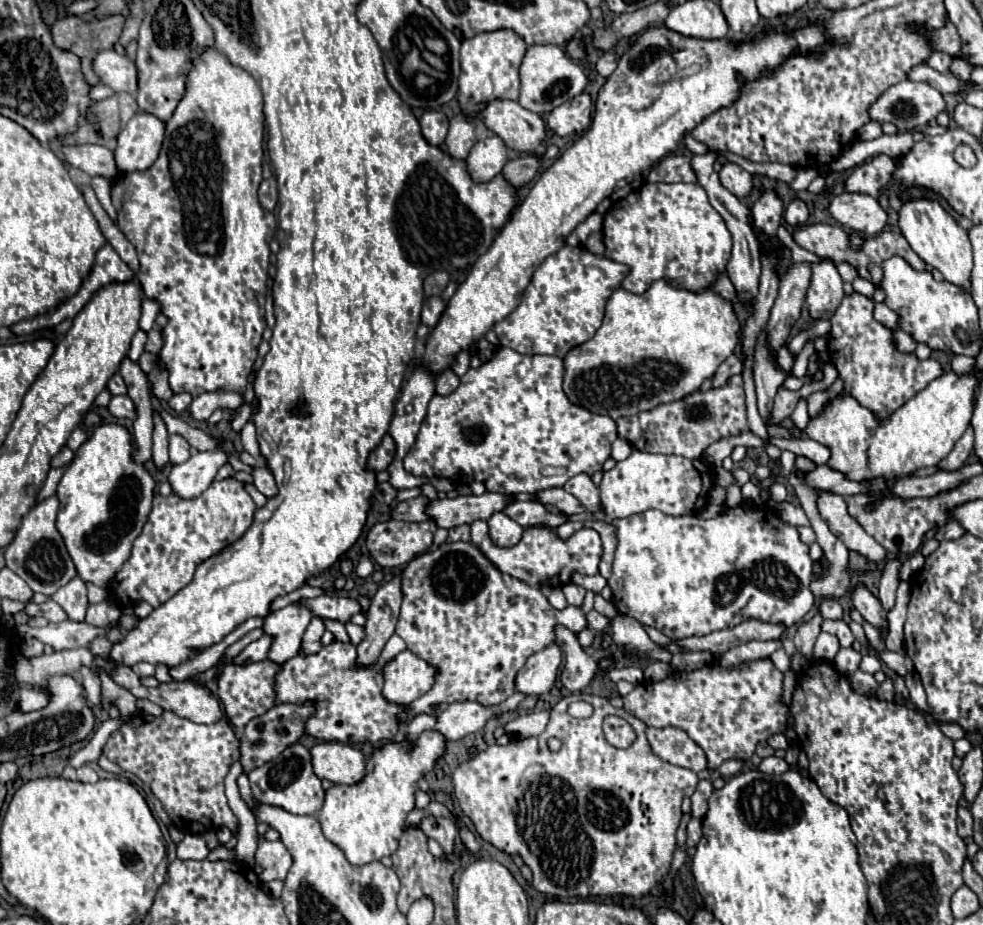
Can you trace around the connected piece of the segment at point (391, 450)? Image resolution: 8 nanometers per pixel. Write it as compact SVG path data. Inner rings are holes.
M384 435L382 443L370 453L368 457L368 469L374 469L374 471L384 471L390 467L390 463L394 461L394 455L396 455L396 445L394 445L394 439L390 435Z

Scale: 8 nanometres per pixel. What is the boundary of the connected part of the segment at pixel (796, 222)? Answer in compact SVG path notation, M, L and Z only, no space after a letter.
M792 201L784 213L784 219L788 225L792 227L800 227L808 221L808 209L806 209L806 203L804 201Z

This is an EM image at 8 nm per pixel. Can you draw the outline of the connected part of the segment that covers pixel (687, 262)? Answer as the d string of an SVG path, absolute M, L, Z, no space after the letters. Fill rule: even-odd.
M646 183L612 205L604 217L602 231L606 257L630 267L630 275L622 281L622 287L632 293L644 293L652 281L662 277L670 277L674 285L684 285L686 289L706 289L706 285L712 285L714 277L726 269L732 249L732 237L726 223L710 205L706 191L698 183Z

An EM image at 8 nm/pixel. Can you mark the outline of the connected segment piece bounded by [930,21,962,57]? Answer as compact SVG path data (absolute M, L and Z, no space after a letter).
M950 21L946 23L946 29L938 29L934 33L930 33L932 37L932 45L934 45L934 51L942 51L942 53L950 53L954 57L960 55L960 37L954 29L954 25L950 25Z

